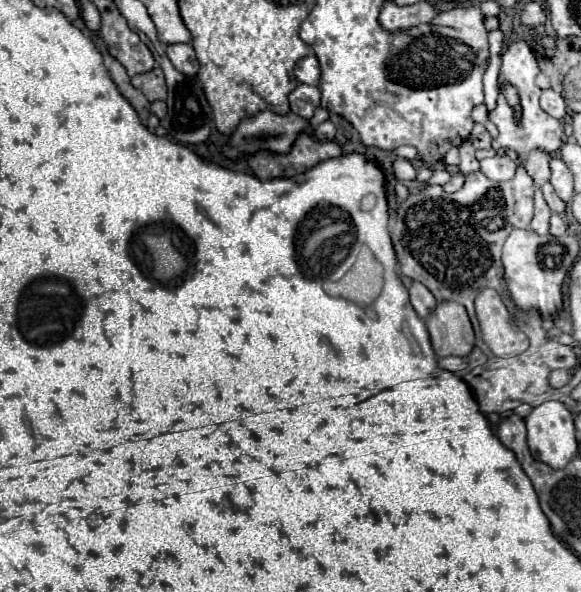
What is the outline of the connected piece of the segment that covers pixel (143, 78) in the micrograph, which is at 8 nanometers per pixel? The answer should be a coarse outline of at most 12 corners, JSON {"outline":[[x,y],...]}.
{"outline":[[160,67],[132,77],[132,85],[150,103],[166,99]]}

